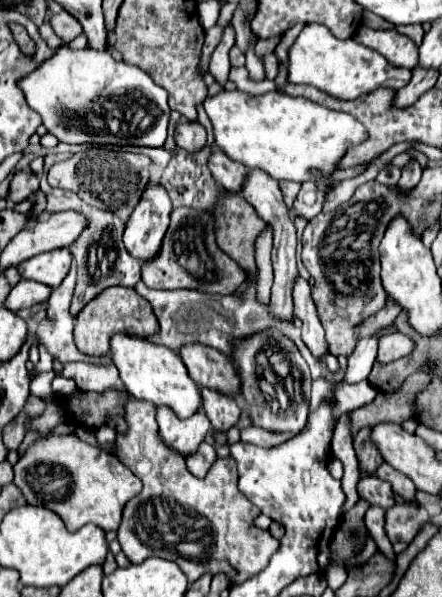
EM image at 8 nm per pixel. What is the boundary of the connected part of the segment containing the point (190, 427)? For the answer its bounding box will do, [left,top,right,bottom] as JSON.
[156,408,212,458]

